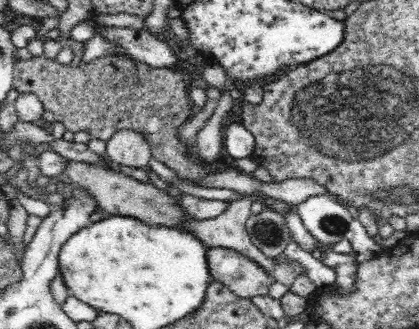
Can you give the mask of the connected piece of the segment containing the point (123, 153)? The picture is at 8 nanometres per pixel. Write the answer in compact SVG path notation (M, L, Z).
M117 131L106 142L105 155L115 165L144 169L152 159L152 151L148 146L148 141L137 131Z

